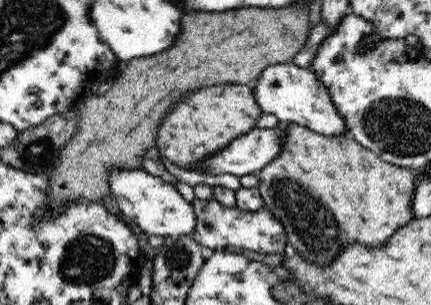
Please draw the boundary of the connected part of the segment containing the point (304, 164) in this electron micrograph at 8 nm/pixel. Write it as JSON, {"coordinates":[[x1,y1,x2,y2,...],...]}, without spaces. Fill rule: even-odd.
{"coordinates":[[295,122,281,123,286,124,285,141,283,141,283,151,280,152,278,158,272,159,265,167,262,167,257,172,259,177,258,190,263,199,264,209,271,211,271,214,283,224,284,233,287,234,287,239,290,247,295,249,307,262,313,262,317,266,331,263,335,256,348,244,353,241,363,243,367,247,381,247,390,237,406,223,415,219,413,214,413,194,415,191,415,170,411,168,397,167,392,163,383,161,375,152,359,146,352,138,345,137,326,137,312,131,308,127,303,127]]}

